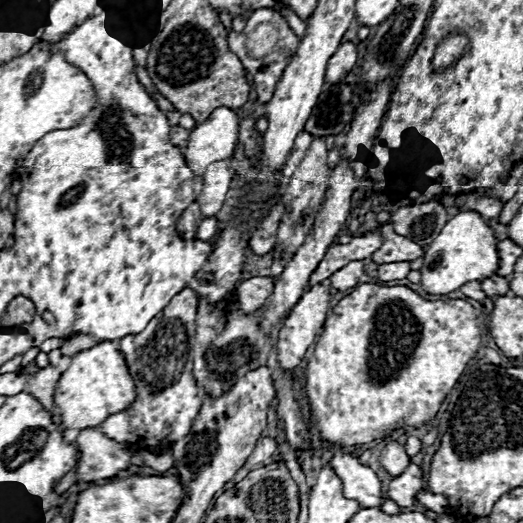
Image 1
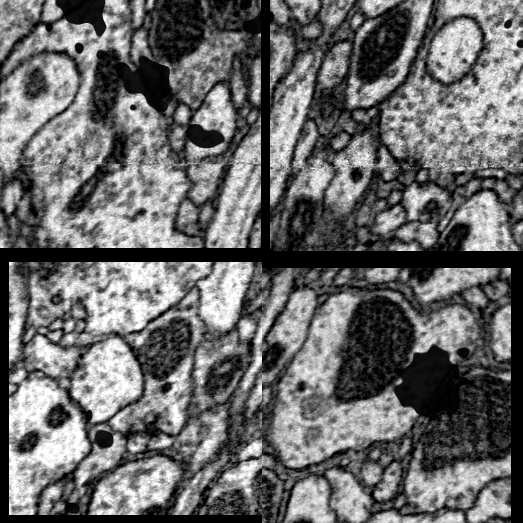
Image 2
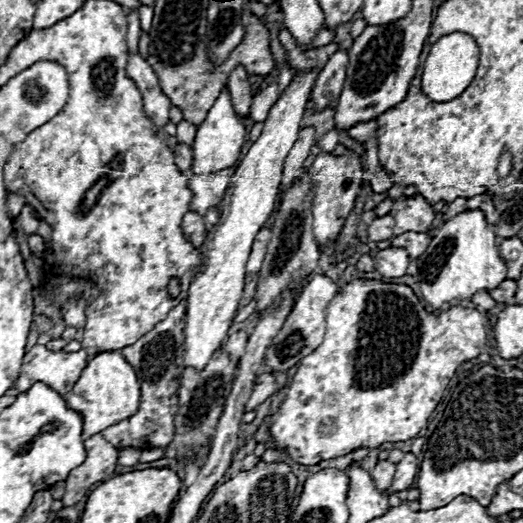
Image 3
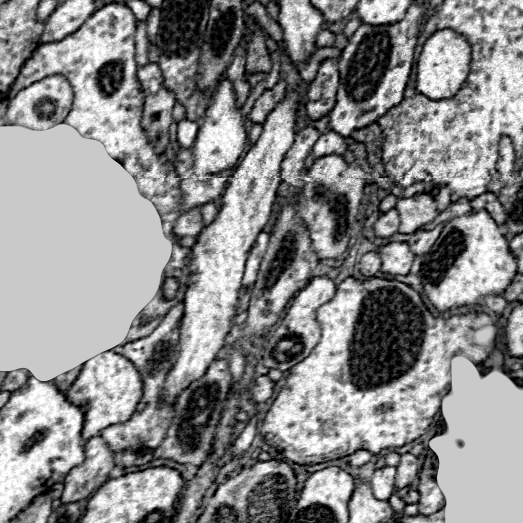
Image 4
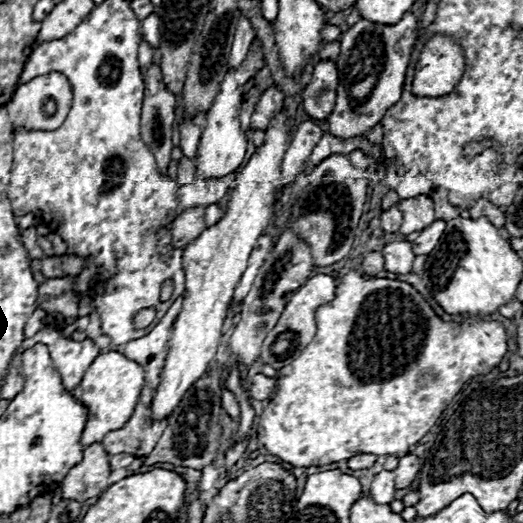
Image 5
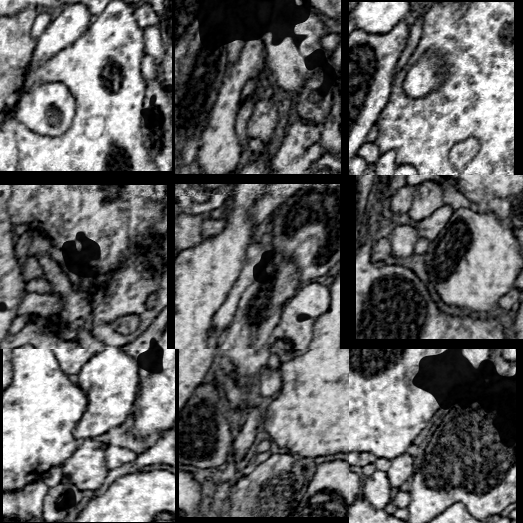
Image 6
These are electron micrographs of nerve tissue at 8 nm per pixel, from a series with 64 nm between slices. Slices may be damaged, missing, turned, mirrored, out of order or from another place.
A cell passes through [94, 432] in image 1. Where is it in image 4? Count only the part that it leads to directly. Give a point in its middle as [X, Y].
[82, 481]

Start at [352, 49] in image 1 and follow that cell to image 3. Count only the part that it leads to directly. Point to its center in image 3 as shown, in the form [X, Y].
[327, 89]

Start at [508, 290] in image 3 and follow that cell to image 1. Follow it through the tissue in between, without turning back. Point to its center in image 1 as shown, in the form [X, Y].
[496, 286]

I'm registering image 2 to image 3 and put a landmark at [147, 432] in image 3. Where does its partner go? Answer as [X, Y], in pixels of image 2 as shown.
[153, 422]

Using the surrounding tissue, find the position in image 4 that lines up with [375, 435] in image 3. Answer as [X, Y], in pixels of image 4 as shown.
[374, 436]

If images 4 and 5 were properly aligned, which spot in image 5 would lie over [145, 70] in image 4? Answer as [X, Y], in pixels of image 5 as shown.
[144, 67]

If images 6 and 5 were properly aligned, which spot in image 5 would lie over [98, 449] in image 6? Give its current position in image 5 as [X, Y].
[100, 457]

